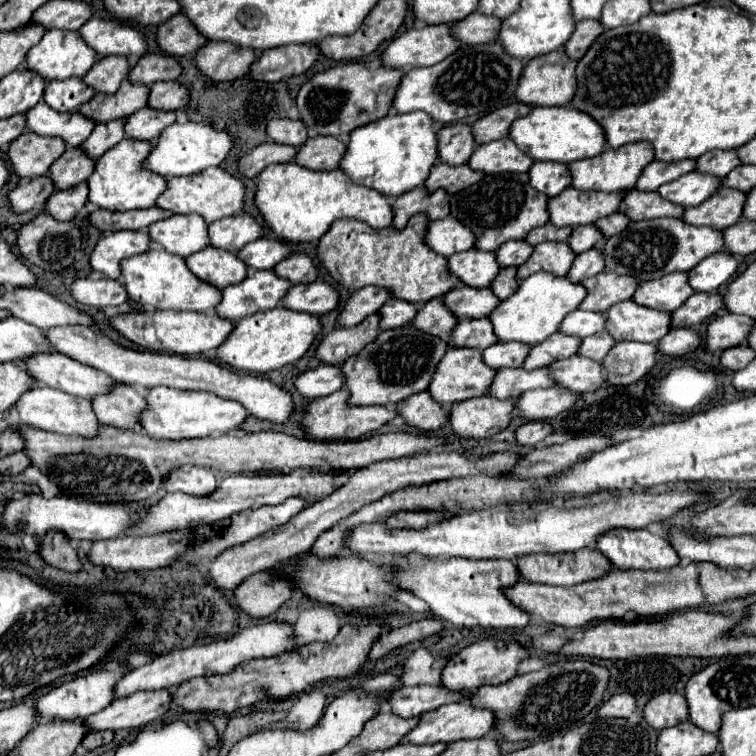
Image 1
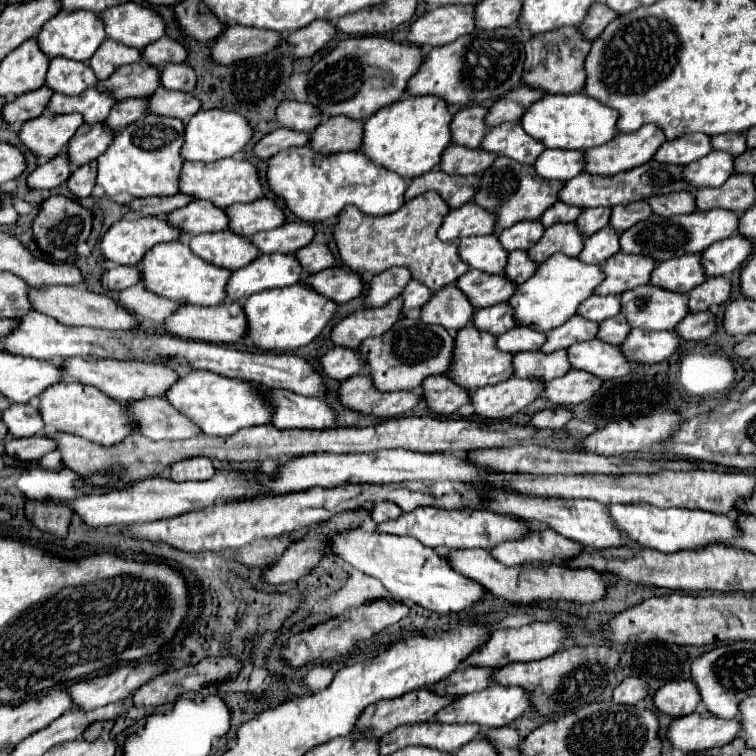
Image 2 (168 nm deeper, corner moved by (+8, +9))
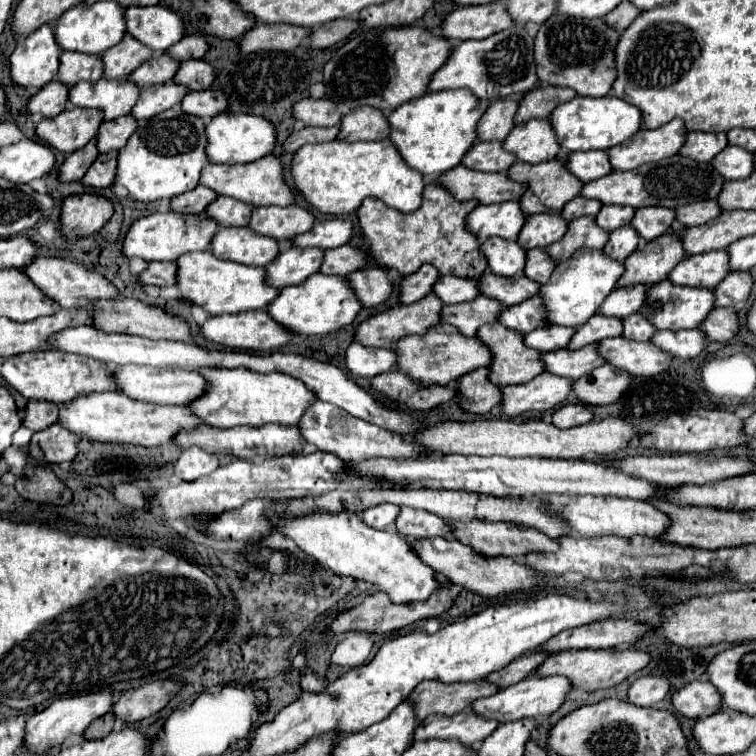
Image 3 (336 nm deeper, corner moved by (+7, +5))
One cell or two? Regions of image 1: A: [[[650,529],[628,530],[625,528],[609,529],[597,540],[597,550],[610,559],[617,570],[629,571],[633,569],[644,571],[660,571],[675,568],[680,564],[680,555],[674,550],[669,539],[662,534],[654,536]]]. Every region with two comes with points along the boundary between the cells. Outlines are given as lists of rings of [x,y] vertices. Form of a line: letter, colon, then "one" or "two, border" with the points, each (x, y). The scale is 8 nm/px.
A: one

